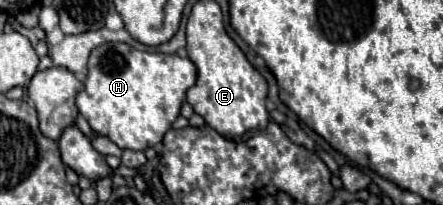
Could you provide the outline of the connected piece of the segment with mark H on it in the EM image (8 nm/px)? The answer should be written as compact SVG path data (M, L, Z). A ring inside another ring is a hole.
M104 43L90 53L88 77L84 89L76 95L76 107L86 117L94 133L108 137L120 149L144 151L150 145L158 145L164 133L172 127L174 119L180 115L180 107L186 91L196 83L196 67L190 59L164 53L138 51L126 43Z

